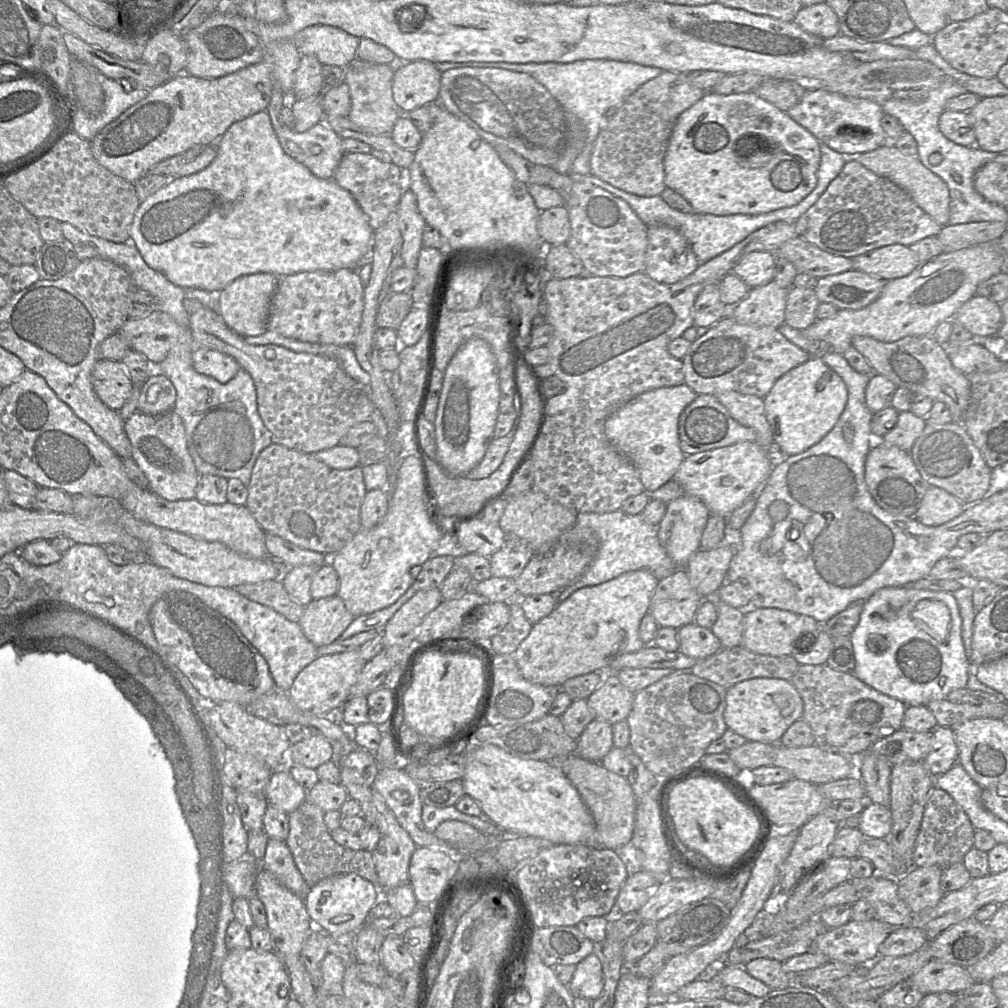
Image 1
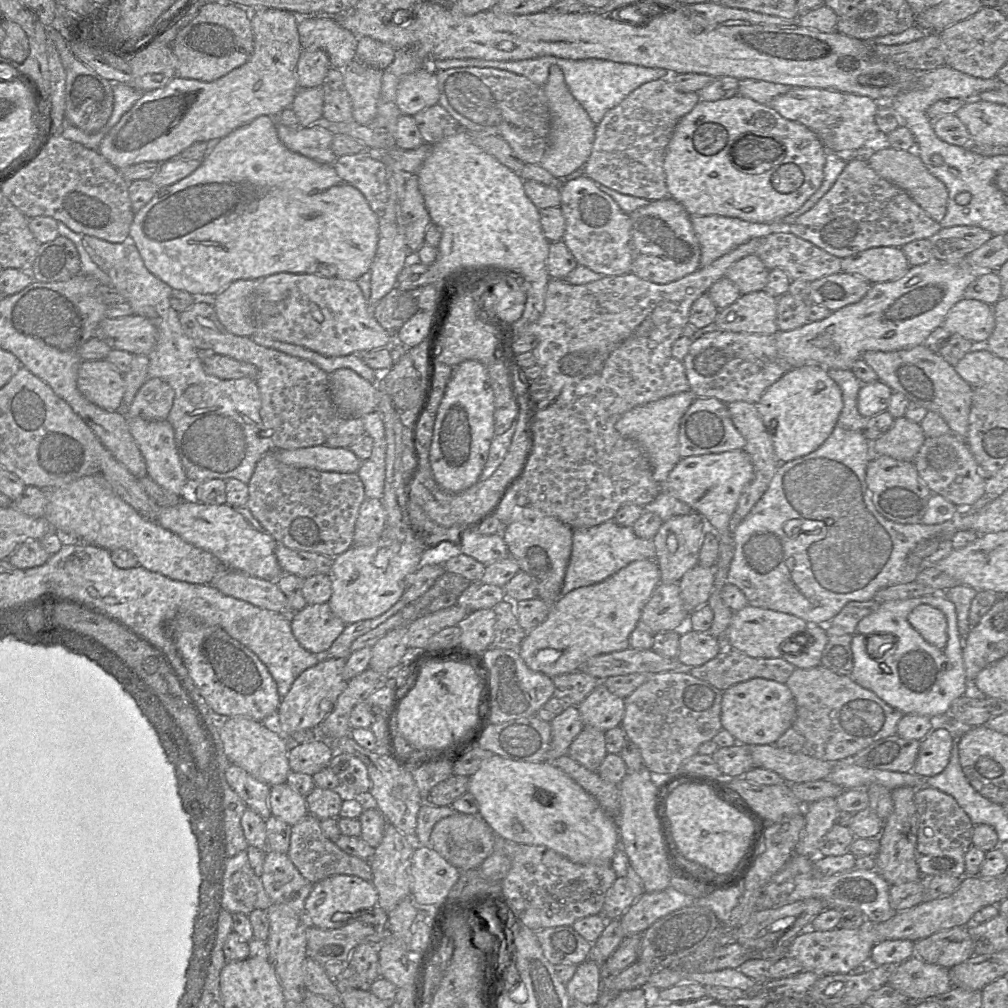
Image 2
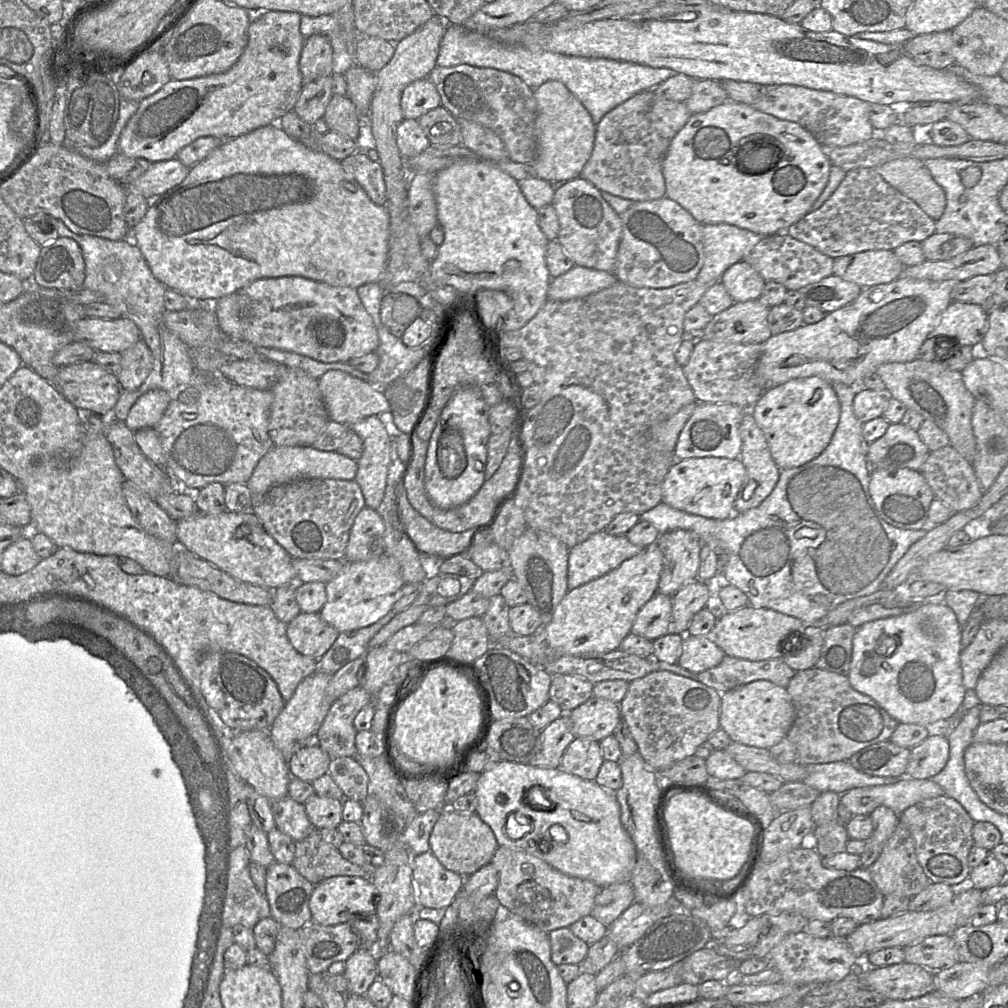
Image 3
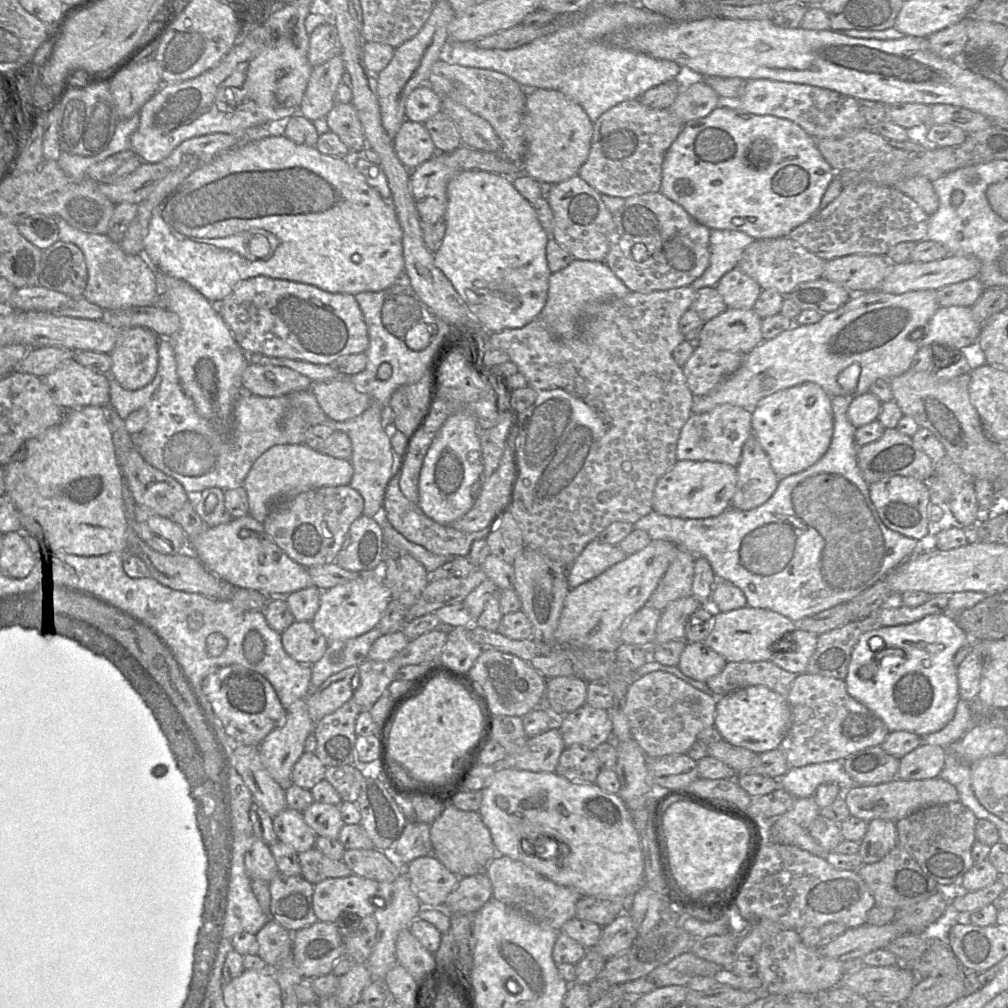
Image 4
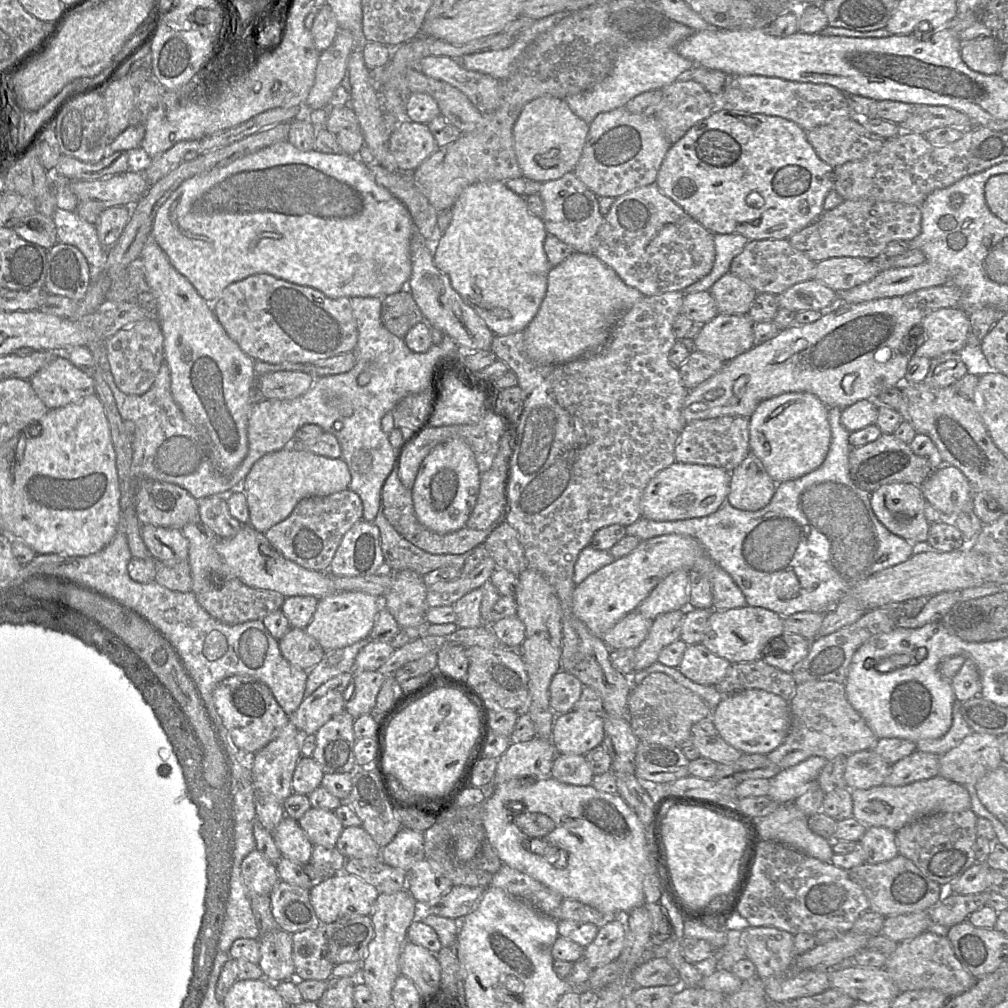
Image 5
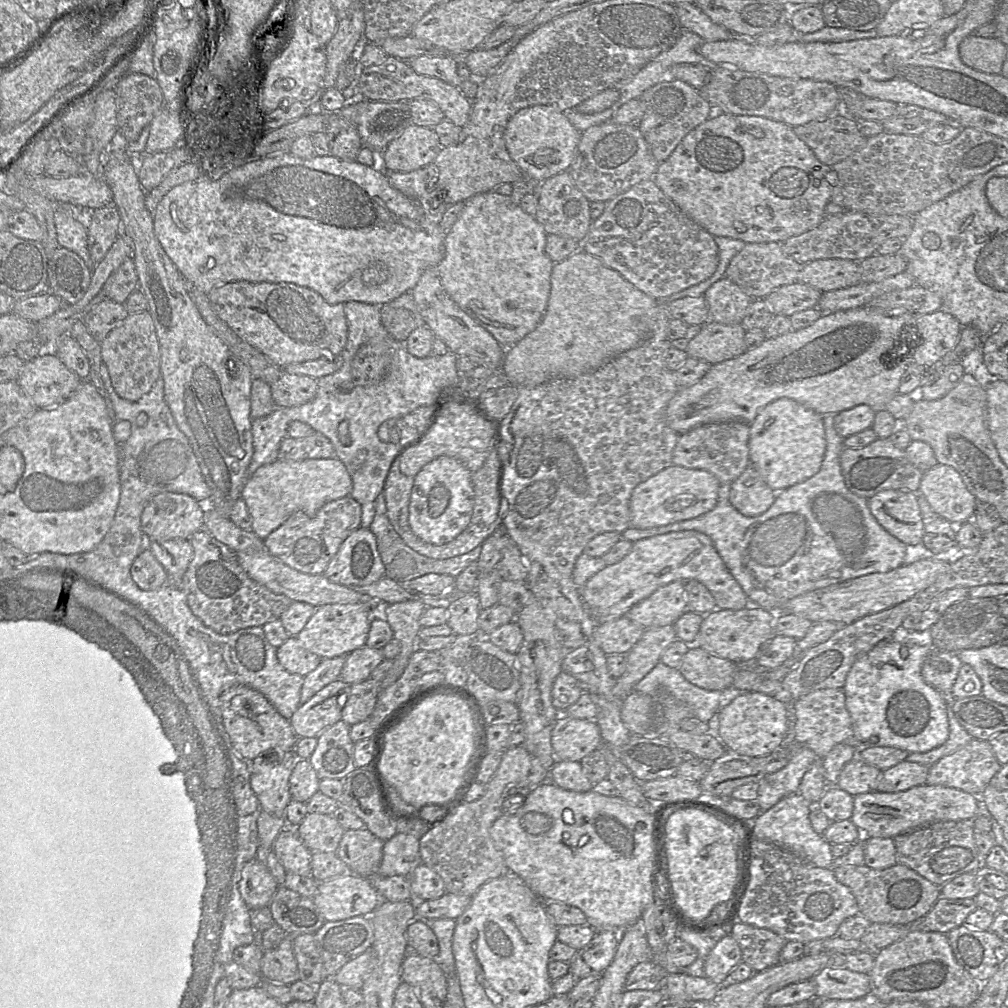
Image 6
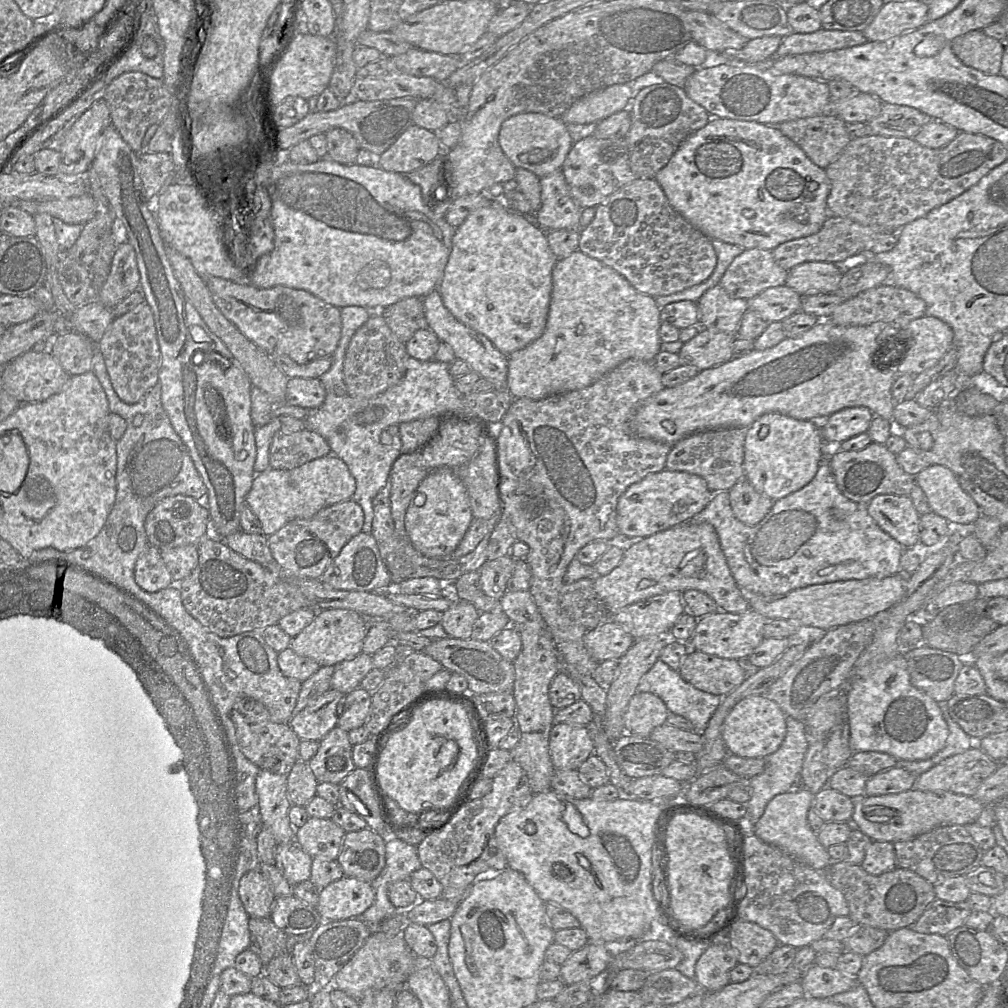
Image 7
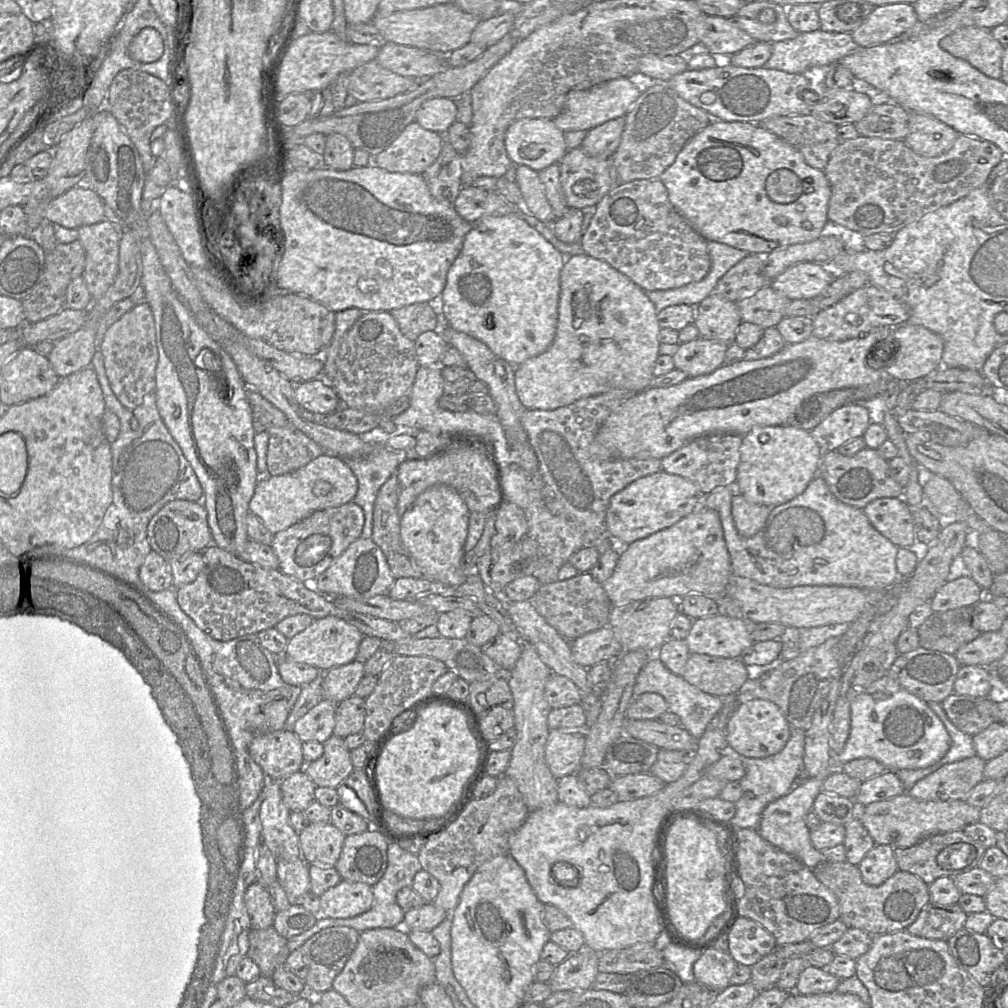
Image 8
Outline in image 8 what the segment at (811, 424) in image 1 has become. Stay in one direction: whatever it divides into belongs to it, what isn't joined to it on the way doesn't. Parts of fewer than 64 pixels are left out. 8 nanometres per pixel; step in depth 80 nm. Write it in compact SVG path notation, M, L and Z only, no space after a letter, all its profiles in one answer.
M792 425L755 426L742 436L740 462L733 487L748 502L773 508L790 501L807 488L811 480L818 474L822 455L822 449L809 431Z

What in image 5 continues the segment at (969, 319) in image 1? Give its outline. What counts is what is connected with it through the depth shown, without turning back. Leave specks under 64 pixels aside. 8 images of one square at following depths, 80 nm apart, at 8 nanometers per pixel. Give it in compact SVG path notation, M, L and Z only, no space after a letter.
M959 307L941 308L928 312L909 334L916 341L915 356L930 360L947 353L959 352L967 345L969 314Z

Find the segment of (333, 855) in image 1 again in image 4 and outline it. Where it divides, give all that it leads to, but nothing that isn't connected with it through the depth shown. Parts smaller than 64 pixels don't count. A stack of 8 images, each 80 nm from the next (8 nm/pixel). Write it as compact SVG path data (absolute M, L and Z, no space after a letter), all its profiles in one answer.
M315 847L300 852L298 859L301 876L313 885L326 878L346 877L353 874L342 860L330 859Z

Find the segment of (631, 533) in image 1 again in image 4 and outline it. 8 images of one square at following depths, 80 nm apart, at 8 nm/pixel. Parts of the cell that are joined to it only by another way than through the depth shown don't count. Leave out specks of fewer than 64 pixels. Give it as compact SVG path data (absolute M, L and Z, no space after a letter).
M597 539L589 542L579 556L567 568L570 589L597 577L627 555L618 545L604 544Z

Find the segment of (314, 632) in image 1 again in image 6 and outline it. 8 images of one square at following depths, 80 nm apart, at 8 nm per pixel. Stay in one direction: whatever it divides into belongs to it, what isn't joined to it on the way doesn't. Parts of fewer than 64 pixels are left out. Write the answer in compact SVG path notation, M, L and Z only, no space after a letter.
M289 636L277 648L280 664L289 672L306 676L320 664L322 658L303 647L296 636Z

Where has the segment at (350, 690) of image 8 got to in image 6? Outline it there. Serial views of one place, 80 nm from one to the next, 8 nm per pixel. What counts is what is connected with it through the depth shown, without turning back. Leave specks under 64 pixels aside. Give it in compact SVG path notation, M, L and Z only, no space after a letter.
M363 646L346 656L339 680L350 685L369 679L371 672L385 659L382 649Z

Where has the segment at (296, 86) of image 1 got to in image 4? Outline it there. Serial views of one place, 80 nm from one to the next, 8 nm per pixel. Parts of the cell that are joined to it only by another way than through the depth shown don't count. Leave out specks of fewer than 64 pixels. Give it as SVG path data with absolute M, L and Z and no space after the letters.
M331 19L317 26L309 36L307 57L313 68L340 53L337 30Z

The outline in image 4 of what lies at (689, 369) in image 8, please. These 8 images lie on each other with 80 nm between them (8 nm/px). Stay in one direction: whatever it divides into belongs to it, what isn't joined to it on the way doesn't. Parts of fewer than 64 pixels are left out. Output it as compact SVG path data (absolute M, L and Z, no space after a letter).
M727 308L702 325L700 346L747 354L764 341L761 321L753 308Z

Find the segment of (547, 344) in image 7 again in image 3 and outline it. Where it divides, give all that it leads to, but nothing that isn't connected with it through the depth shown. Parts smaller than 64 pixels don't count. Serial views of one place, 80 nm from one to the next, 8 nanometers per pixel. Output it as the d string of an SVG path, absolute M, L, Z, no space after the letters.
M574 265L565 274L551 279L548 298L557 301L582 298L611 287L617 281L612 272Z

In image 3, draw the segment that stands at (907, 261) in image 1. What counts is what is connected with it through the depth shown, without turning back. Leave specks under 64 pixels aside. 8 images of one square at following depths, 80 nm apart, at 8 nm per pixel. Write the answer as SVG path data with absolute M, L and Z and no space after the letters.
M867 250L834 259L833 275L867 288L894 281L904 268L892 250Z

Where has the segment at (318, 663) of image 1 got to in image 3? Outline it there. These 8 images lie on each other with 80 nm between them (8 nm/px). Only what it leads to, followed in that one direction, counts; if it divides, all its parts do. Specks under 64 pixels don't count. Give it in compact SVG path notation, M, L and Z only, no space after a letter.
M315 672L304 678L297 686L293 696L285 702L283 710L275 719L268 733L274 745L282 752L287 760L304 746L304 740L317 734L330 707L335 701L328 694L328 685L333 675Z

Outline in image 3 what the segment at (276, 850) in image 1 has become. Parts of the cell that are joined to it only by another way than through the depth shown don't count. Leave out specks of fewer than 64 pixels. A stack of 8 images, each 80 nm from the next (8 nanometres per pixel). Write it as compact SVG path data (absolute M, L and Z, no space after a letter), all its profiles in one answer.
M274 861L266 868L265 896L272 918L282 926L300 930L312 921L309 899L313 888L291 864Z

